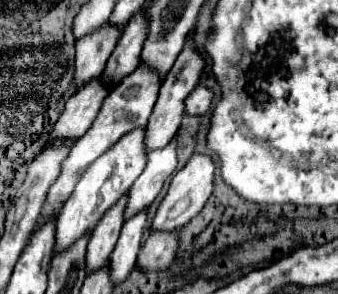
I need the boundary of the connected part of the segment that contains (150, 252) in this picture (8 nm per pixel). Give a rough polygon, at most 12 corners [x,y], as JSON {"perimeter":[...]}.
{"perimeter":[[179,229],[153,231],[139,253],[147,271],[177,257]]}

